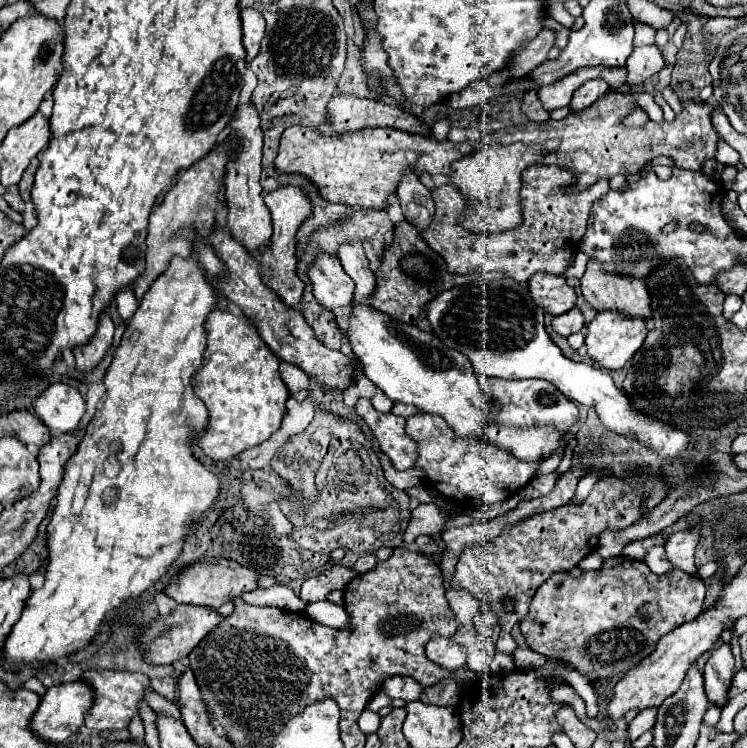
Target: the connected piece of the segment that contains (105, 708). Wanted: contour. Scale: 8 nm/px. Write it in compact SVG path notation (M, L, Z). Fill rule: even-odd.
M87 670L83 676L95 690L95 702L91 712L85 716L85 726L91 730L123 730L129 728L129 722L139 716L139 702L145 698L145 692L151 692L151 680L145 674L135 672L115 672L115 670Z

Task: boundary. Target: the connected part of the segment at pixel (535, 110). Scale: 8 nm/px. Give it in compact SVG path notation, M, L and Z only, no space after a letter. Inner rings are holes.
M534 87L531 90L527 91L521 101L521 111L526 114L530 121L533 122L546 122L550 115L542 107L538 97L539 88Z

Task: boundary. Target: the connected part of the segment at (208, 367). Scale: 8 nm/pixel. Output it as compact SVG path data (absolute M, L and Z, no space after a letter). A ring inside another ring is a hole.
M213 310L205 322L205 328L209 336L203 364L195 372L195 394L205 402L209 410L209 428L205 436L199 436L197 444L209 458L229 462L247 448L259 446L261 442L269 440L271 434L281 428L281 422L287 414L285 402L289 398L289 390L279 376L279 358L269 350L269 346L263 344L257 326L253 324L253 320L245 318L245 314L237 316L229 310Z

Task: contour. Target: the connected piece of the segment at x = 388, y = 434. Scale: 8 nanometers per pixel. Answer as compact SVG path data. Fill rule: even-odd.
M359 398L355 412L371 428L381 450L393 460L397 470L407 470L417 462L415 442L405 434L405 418L395 416L393 412L377 412L369 398Z

